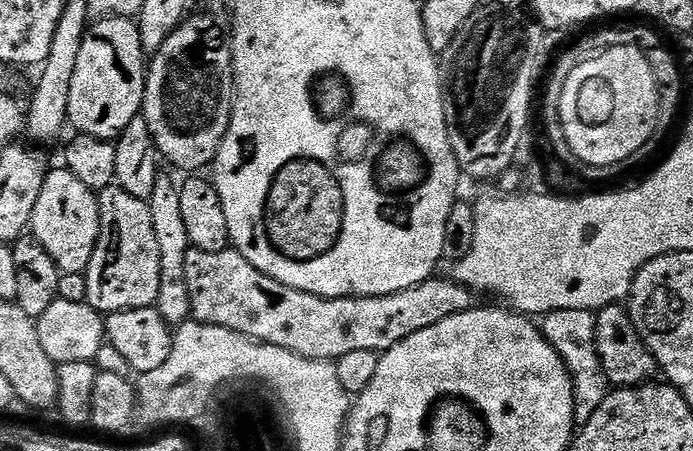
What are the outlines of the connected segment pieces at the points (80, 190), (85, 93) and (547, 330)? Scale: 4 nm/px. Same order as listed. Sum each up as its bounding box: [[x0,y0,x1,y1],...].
[[30,167,100,273],[67,16,146,141],[540,310,610,426]]

